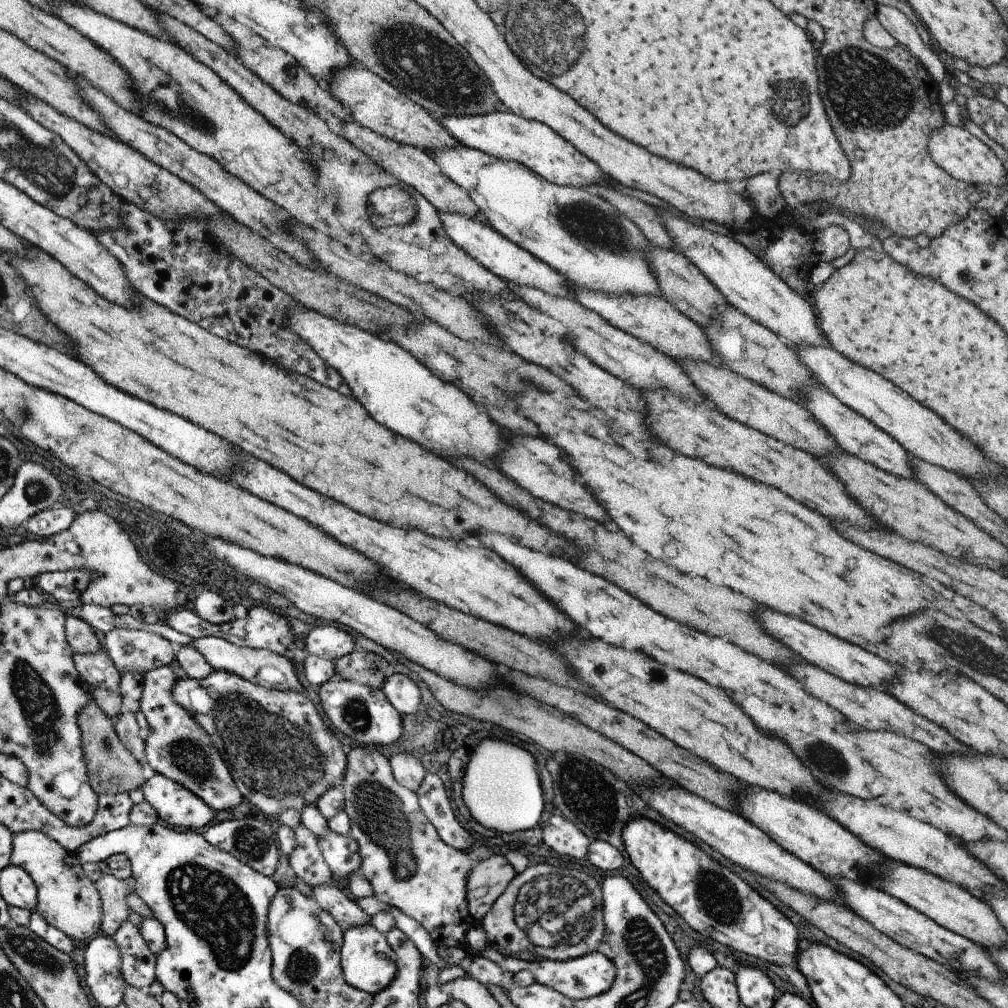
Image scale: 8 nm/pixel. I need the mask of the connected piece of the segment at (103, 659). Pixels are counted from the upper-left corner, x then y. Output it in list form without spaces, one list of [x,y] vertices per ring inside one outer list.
[[[102,650],[97,653],[74,652],[73,656],[75,668],[78,669],[82,681],[96,689],[107,689],[119,693],[121,675],[106,653]]]

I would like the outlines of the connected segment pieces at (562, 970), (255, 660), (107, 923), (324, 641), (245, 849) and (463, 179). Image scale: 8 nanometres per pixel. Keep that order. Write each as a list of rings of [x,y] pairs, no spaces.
[[[486,946],[483,954],[478,956],[491,959],[503,970],[514,975],[520,970],[529,969],[534,975],[536,983],[548,986],[570,999],[586,999],[599,996],[607,992],[615,980],[614,964],[604,954],[597,951],[566,961],[544,959],[540,960],[540,962],[527,962]]]
[[[214,636],[193,639],[188,645],[194,646],[204,656],[204,659],[212,666],[213,671],[230,672],[243,677],[246,681],[251,681],[253,684],[262,685],[266,689],[304,691],[303,686],[296,678],[296,674],[294,674],[294,666],[290,670],[290,662],[277,653],[265,649],[240,647],[231,643],[228,638]]]
[[[103,875],[95,883],[103,909],[103,919],[99,928],[106,936],[112,937],[116,930],[128,921],[130,908],[126,900],[129,892],[134,891],[134,887],[135,881],[132,878],[122,881],[111,875]]]
[[[336,626],[316,627],[302,642],[309,655],[332,662],[358,649],[355,639]]]
[[[245,817],[243,820],[220,822],[215,826],[210,826],[203,836],[215,848],[230,853],[231,856],[240,860],[244,865],[255,869],[256,872],[262,873],[266,877],[271,877],[274,874],[278,858],[282,855],[281,852],[278,852],[279,844],[276,844],[277,834],[274,834],[272,828],[268,824],[264,824],[264,822],[260,822],[260,818],[257,817]]]
[[[463,145],[434,149],[427,154],[449,180],[468,192],[472,202],[484,214],[484,222],[510,242],[549,264],[570,283],[614,295],[629,293],[661,296],[658,280],[648,264],[648,250],[652,246],[650,240],[608,200],[599,198],[586,188],[550,183],[518,162],[498,159]]]

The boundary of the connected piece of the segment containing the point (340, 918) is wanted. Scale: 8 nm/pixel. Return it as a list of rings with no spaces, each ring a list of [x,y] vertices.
[[[337,883],[312,887],[312,894],[325,912],[334,916],[343,930],[353,925],[370,925],[370,917],[363,912],[349,895],[348,891]]]

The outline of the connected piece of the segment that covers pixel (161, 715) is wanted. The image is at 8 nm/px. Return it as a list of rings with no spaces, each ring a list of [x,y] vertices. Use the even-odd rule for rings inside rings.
[[[169,665],[153,669],[144,675],[141,711],[149,725],[145,760],[155,773],[190,790],[216,812],[238,807],[244,802],[243,794],[239,792],[234,777],[211,736],[203,728],[203,720],[192,715],[192,712],[176,701],[174,691],[178,680]]]

